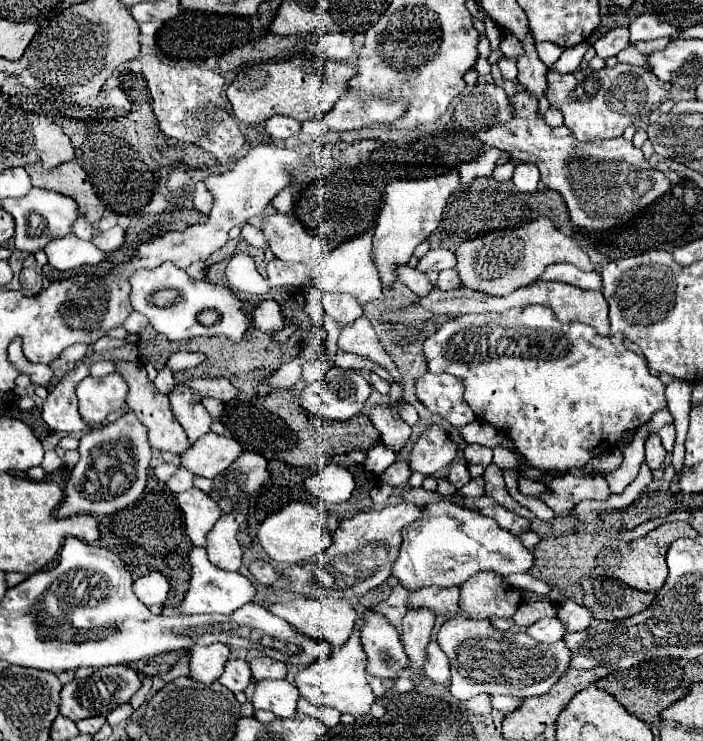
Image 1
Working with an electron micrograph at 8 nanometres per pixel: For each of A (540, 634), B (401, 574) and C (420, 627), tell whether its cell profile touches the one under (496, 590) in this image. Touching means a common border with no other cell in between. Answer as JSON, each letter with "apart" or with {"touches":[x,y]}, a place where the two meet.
{"A":"apart","B":{"touches":[483,571]},"C":"apart"}

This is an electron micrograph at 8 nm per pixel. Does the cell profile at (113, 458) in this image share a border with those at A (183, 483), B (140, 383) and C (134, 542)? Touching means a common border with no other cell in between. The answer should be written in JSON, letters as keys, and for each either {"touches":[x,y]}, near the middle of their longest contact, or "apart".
{"A":"apart","B":{"touches":[143,426]},"C":{"touches":[130,504]}}

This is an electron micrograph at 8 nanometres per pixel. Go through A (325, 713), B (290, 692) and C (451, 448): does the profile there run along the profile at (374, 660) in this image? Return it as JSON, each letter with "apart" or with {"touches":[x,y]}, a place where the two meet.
{"A":"apart","B":"apart","C":"apart"}

